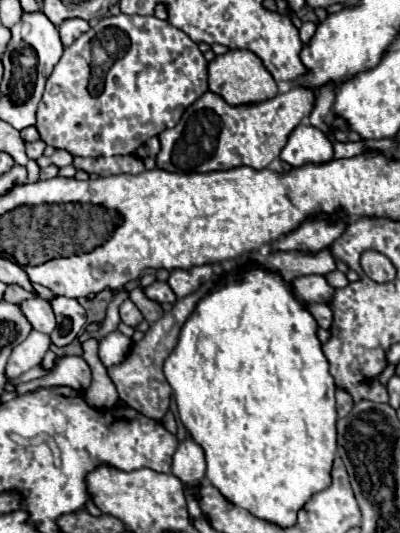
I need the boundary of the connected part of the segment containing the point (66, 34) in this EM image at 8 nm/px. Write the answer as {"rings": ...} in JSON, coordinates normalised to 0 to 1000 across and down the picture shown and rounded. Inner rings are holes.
{"rings":[[[175,34],[175,38],[160,38],[150,45],[150,71],[155,71],[155,83],[160,86],[175,86],[185,75],[195,75],[210,60],[225,56],[225,45],[205,34]]]}

